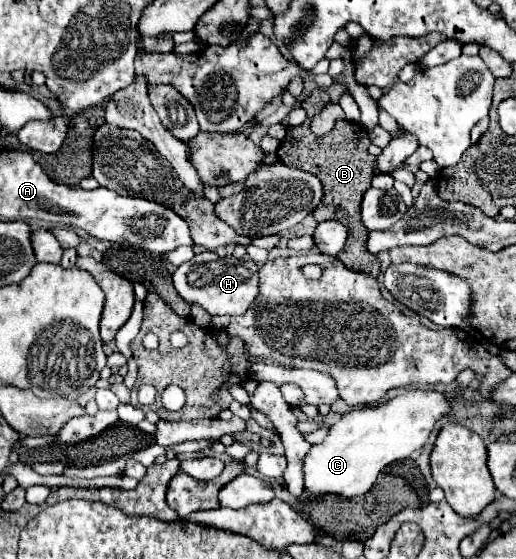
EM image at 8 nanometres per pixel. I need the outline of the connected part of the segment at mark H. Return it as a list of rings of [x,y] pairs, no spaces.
[[[201,251],[191,261],[177,267],[173,283],[187,303],[199,303],[211,315],[243,315],[259,291],[259,265],[251,259],[219,257],[215,251]]]

